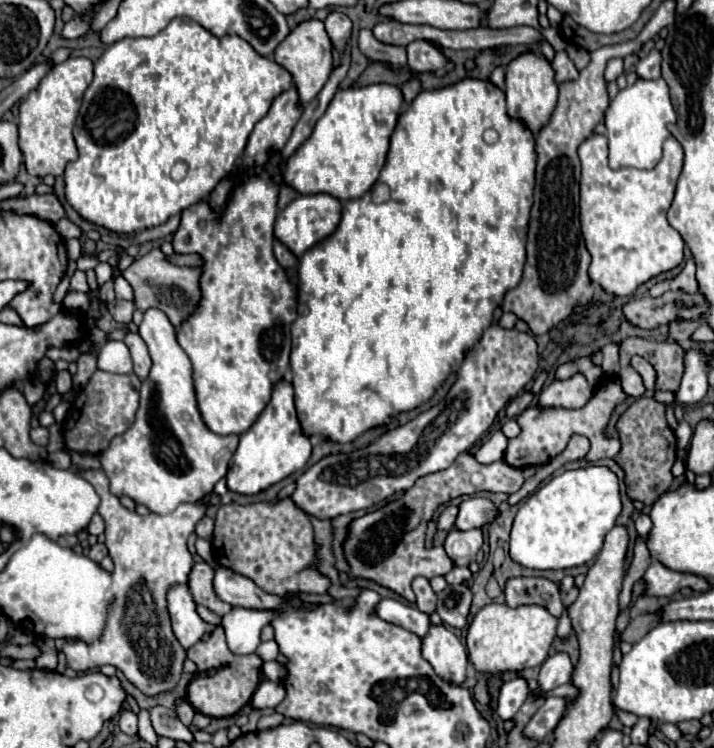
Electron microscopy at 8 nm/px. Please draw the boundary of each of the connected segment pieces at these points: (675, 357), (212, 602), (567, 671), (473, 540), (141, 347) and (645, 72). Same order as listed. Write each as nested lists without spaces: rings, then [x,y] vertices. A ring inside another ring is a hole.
[[[626,338],[622,348],[634,348],[634,352],[646,358],[656,370],[656,386],[666,382],[680,382],[684,374],[684,352],[676,342],[654,342],[644,338]]]
[[[202,562],[202,564],[196,564],[192,568],[188,584],[190,584],[190,590],[192,590],[196,604],[212,610],[218,616],[224,616],[226,612],[232,610],[232,606],[218,600],[218,596],[214,594],[214,588],[212,588],[212,578],[214,578],[214,570],[206,562]]]
[[[556,654],[550,656],[542,666],[540,666],[540,674],[538,674],[538,688],[532,690],[530,694],[546,694],[550,690],[554,690],[560,684],[566,684],[570,680],[572,674],[572,664],[568,654]]]
[[[450,530],[444,542],[444,550],[454,566],[468,566],[476,560],[476,552],[482,546],[482,530]]]
[[[128,332],[126,338],[124,338],[124,344],[128,346],[130,354],[132,354],[132,362],[134,362],[134,374],[144,380],[150,372],[150,354],[148,354],[148,348],[146,348],[146,342],[136,334],[136,332]]]
[[[654,48],[646,58],[636,64],[636,74],[640,78],[660,78],[660,52]]]

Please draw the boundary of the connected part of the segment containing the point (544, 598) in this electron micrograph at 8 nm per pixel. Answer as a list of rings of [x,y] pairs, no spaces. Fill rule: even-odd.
[[[508,578],[504,596],[506,604],[512,608],[522,604],[540,604],[546,606],[554,616],[560,616],[564,610],[558,586],[548,578]]]

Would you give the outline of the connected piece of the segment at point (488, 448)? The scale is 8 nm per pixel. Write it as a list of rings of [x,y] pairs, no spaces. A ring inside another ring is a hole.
[[[500,430],[492,432],[486,442],[480,446],[480,450],[474,454],[474,458],[480,464],[492,464],[496,460],[504,458],[504,450],[508,445],[508,439]]]

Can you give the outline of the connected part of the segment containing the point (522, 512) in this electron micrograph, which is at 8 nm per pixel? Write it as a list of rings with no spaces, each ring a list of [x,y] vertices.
[[[604,466],[568,470],[524,500],[512,524],[508,554],[522,568],[532,570],[568,570],[584,566],[602,550],[604,536],[616,524],[620,510],[620,488],[612,470]]]

